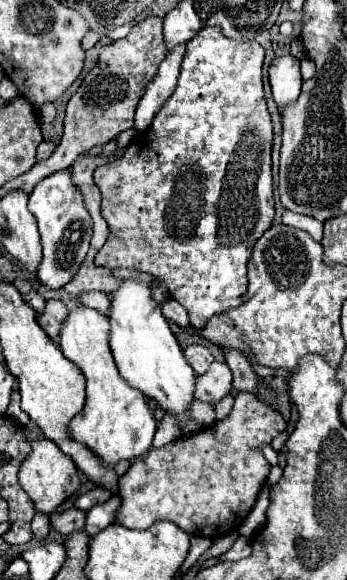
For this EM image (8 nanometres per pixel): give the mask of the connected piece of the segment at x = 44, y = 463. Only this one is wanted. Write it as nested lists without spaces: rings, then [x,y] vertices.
[[[27,427],[23,431],[23,435],[31,445],[31,453],[21,463],[19,483],[25,489],[25,493],[31,497],[31,501],[35,503],[35,509],[51,515],[53,511],[57,511],[57,507],[67,497],[71,497],[79,489],[81,481],[77,475],[77,467],[75,467],[73,459],[67,457],[65,453],[61,453],[61,449],[55,443],[51,443],[51,439],[47,439],[45,435],[33,435],[33,431]]]

